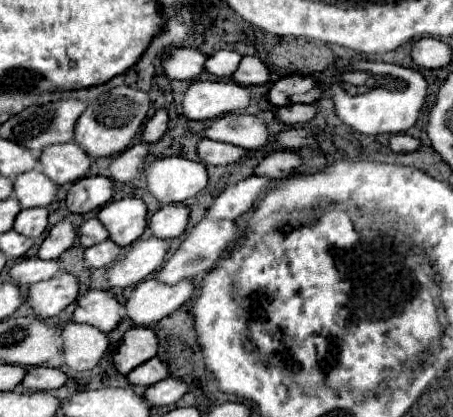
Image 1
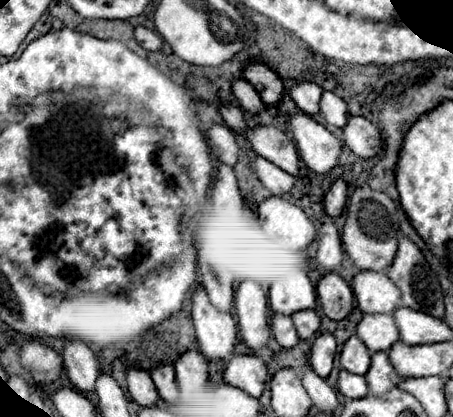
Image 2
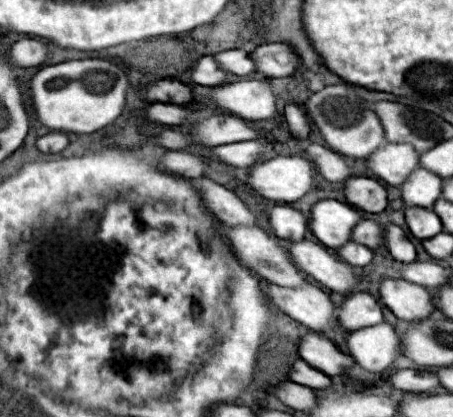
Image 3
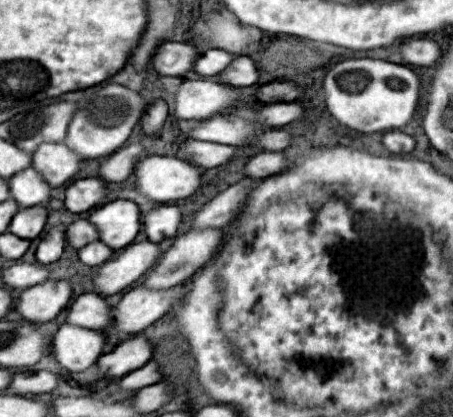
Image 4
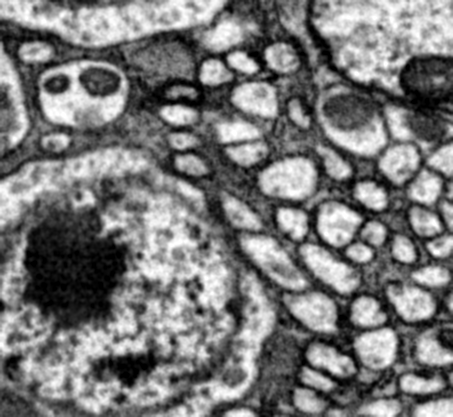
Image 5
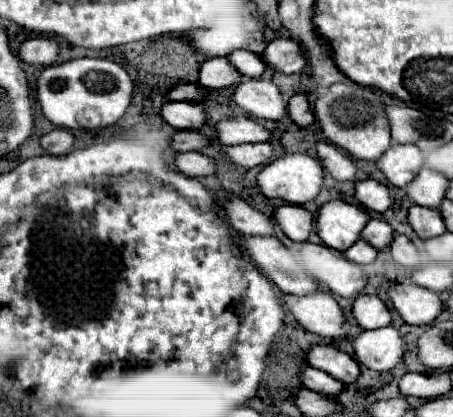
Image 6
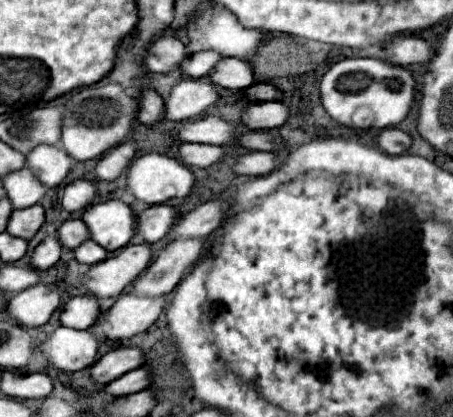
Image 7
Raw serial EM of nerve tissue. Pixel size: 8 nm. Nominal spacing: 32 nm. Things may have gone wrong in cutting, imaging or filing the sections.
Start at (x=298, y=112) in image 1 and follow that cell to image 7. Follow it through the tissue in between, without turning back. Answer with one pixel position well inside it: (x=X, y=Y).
(x=258, y=117)

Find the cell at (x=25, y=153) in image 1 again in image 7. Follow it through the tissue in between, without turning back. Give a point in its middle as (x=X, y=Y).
(x=0, y=158)

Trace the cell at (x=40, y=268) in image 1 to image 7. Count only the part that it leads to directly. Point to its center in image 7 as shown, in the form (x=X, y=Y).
(x=10, y=279)

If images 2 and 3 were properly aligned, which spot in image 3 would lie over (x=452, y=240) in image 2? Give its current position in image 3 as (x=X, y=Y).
(x=409, y=71)

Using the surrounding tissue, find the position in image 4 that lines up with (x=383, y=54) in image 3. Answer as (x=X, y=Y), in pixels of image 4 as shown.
(x=69, y=54)

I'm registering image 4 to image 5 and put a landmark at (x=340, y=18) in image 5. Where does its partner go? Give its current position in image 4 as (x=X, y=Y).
(x=112, y=18)

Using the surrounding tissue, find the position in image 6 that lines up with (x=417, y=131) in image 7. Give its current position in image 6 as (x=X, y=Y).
(x=35, y=131)

